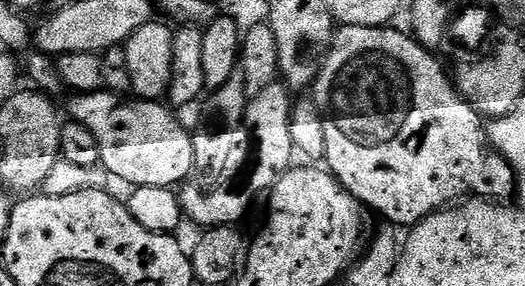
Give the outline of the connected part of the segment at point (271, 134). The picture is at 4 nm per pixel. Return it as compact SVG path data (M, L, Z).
M280 80L272 82L270 88L262 88L262 92L251 95L243 120L243 125L247 129L249 126L253 136L256 137L256 167L249 172L248 183L244 186L248 194L256 194L259 190L271 191L272 185L278 181L281 174L293 165L294 147L290 140L290 116L293 101L289 87Z

